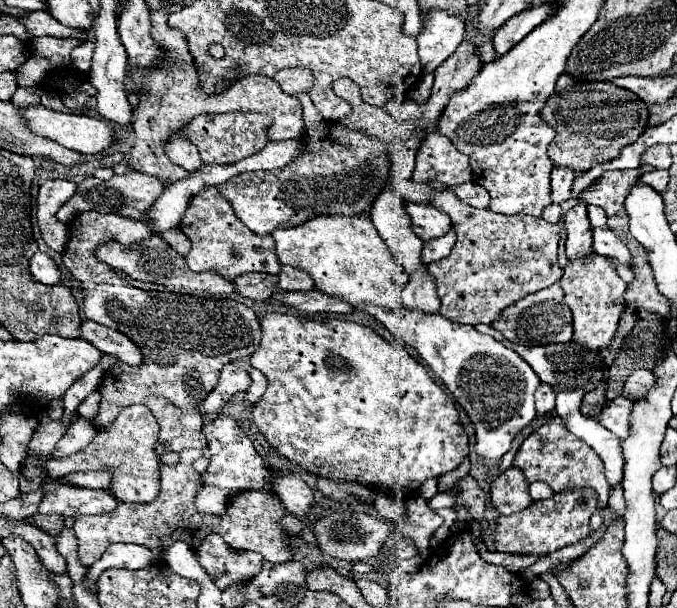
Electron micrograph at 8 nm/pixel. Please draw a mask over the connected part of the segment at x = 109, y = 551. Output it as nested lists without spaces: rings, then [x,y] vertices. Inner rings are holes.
[[[112,544],[106,548],[106,552],[102,554],[102,558],[98,560],[98,564],[92,564],[88,570],[88,582],[90,586],[96,584],[98,576],[108,570],[108,568],[128,568],[128,570],[138,570],[138,568],[146,568],[148,564],[156,562],[158,554],[150,552],[148,548],[136,546],[136,544]]]

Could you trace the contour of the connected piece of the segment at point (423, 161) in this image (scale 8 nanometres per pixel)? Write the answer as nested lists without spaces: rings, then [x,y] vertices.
[[[430,132],[418,150],[414,182],[440,182],[442,186],[458,186],[472,180],[470,158],[458,152],[452,142],[436,132]]]

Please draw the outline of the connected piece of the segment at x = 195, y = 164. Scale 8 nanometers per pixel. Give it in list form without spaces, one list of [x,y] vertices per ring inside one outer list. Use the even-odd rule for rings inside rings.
[[[176,132],[168,142],[166,142],[166,154],[168,158],[182,166],[188,172],[196,172],[198,168],[202,168],[202,160],[198,154],[198,148],[194,148],[194,144],[182,140],[182,134]]]

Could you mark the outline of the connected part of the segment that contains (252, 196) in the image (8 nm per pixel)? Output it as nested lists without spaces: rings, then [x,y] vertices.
[[[320,122],[316,130],[306,132],[300,140],[306,140],[306,144],[314,148],[310,156],[298,156],[294,164],[276,168],[274,172],[244,172],[216,186],[218,192],[232,204],[236,216],[256,234],[270,234],[280,226],[298,226],[318,214],[368,214],[374,198],[388,186],[392,166],[388,144],[366,134],[354,134],[354,130],[340,128],[334,122]]]

